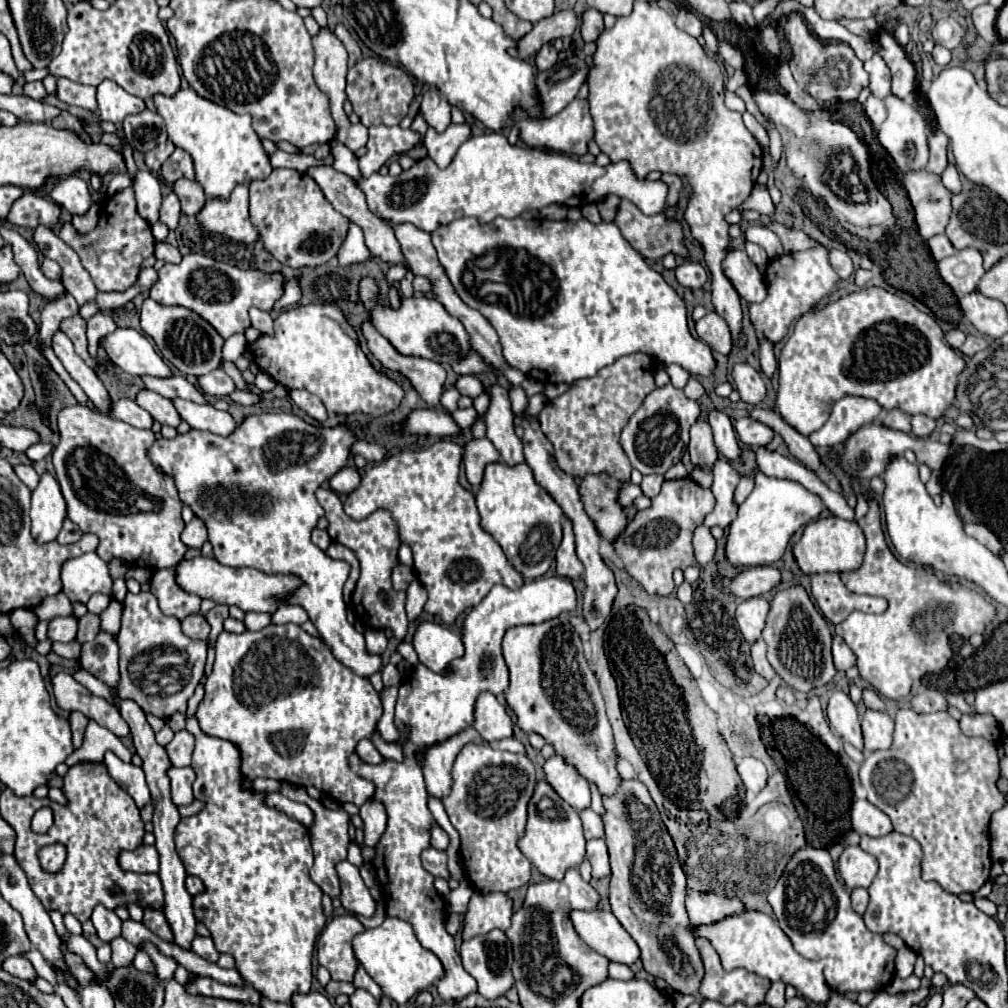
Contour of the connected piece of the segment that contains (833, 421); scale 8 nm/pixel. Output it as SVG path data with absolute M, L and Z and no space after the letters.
M846 395L834 403L832 415L826 425L814 431L808 439L814 447L826 449L842 443L852 431L864 423L872 423L882 413L882 407L874 399Z

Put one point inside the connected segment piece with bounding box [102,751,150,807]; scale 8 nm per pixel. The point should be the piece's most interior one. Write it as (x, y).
(131, 778)

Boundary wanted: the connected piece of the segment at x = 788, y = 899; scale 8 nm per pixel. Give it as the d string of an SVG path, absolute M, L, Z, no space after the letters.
M808 845L796 851L776 887L768 893L768 903L794 949L806 959L820 959L824 963L824 977L830 989L840 993L880 991L892 981L896 949L882 935L870 933L864 919L850 907L850 895L838 881L834 861L826 849Z

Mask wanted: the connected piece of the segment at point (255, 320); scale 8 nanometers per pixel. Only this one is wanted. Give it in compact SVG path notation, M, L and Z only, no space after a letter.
M252 307L250 309L250 319L252 319L252 325L260 333L272 333L272 315L268 311L262 311L258 307Z

